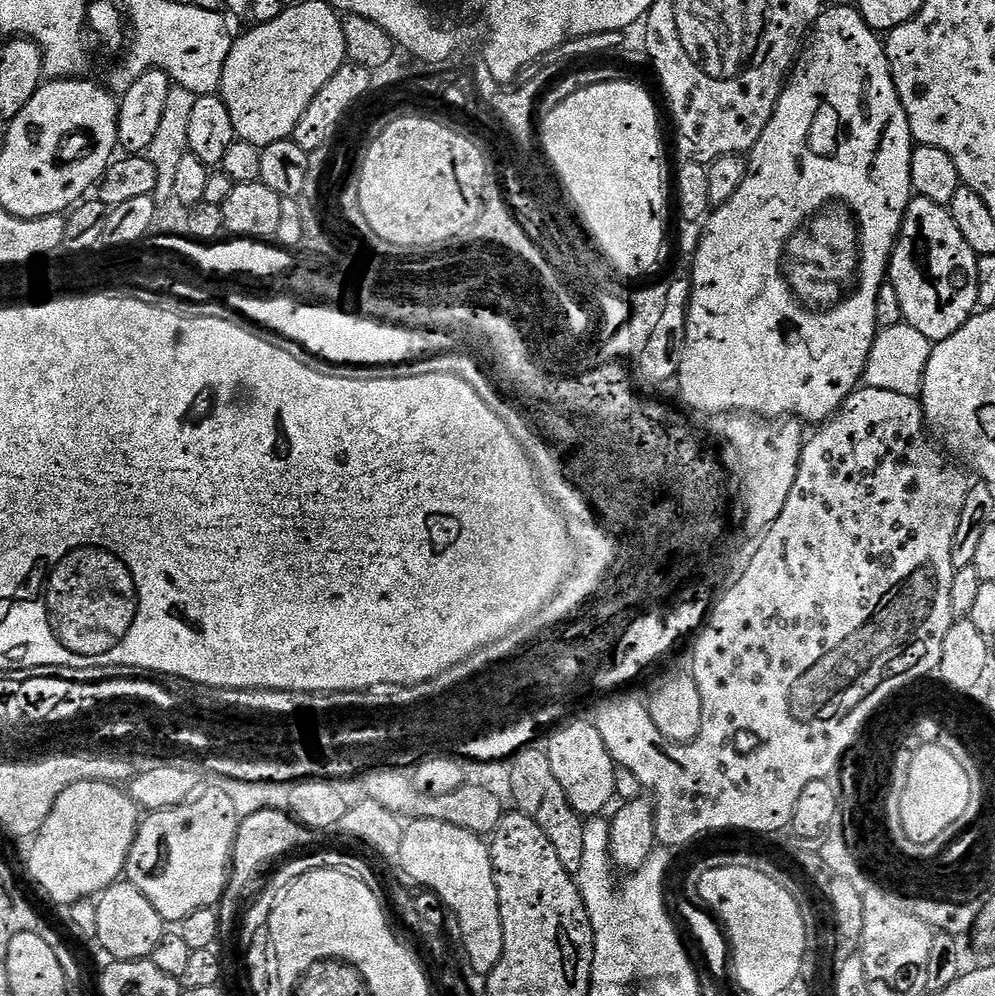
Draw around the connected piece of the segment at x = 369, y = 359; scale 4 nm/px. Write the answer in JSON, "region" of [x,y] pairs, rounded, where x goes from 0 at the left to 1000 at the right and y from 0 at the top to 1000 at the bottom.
{"region":[[[236,296],[232,298],[231,305],[240,316],[242,313],[242,318],[257,317],[257,321],[273,325],[279,335],[308,347],[308,351],[334,365],[409,365],[455,348],[455,334],[450,331],[404,329],[375,320],[371,325],[362,325],[362,321],[350,321],[350,317],[338,317],[338,313],[293,309],[293,305],[257,305],[257,301],[240,301]]]}

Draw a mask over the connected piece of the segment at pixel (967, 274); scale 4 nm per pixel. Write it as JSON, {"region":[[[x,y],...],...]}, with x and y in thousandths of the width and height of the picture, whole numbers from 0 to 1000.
{"region":[[[918,196],[896,252],[892,277],[907,302],[909,324],[935,342],[950,341],[983,312],[983,263],[952,208]]]}

